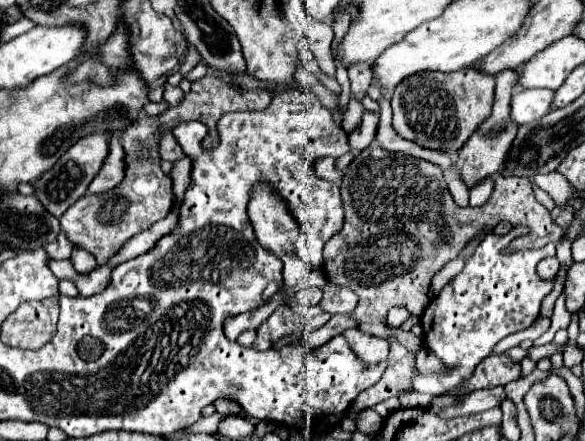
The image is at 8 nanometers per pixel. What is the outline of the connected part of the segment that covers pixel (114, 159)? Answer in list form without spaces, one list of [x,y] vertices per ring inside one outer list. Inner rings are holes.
[[[119,137],[109,139],[109,153],[105,157],[105,165],[97,173],[97,177],[89,185],[89,193],[105,193],[119,185],[123,179],[123,147]]]

